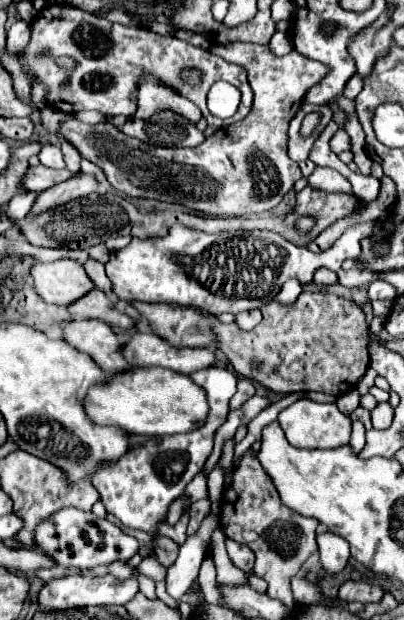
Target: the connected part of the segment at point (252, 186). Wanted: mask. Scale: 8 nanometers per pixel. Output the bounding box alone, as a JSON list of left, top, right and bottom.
[39,42,327,216]

